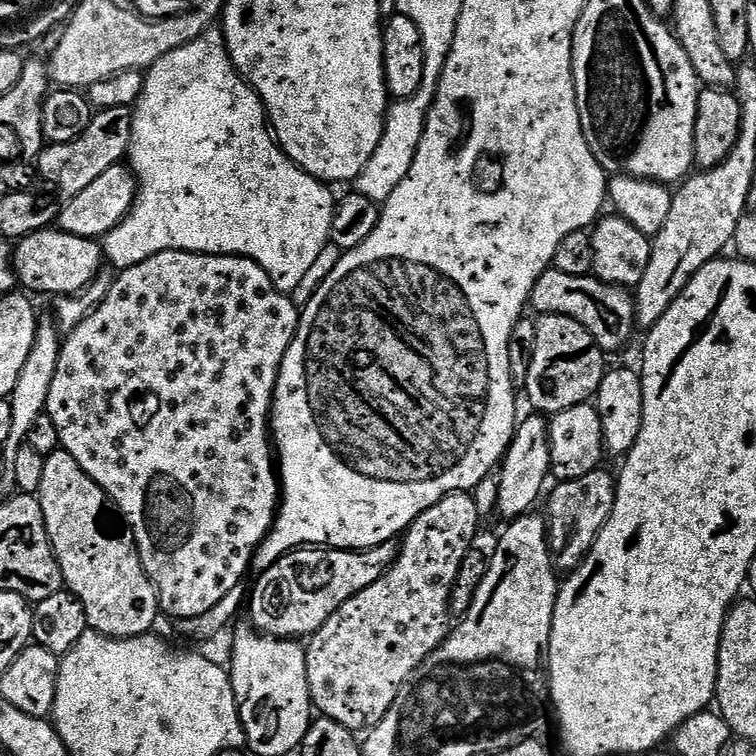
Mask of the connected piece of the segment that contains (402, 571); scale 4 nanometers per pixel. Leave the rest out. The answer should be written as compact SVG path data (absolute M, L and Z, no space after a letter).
M451 492L430 506L430 510L426 510L403 533L400 556L386 575L378 578L374 586L366 586L366 590L354 594L354 598L330 614L327 622L312 633L306 644L306 674L313 709L323 719L338 722L353 734L360 734L375 728L382 718L386 718L404 685L424 667L427 656L448 637L450 590L454 578L458 578L458 566L462 566L462 558L473 551L475 544L472 543L476 540L480 524L482 517L471 495Z

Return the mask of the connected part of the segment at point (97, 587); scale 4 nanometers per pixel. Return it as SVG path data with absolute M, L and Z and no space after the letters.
M57 450L44 458L38 499L62 570L64 588L82 602L89 629L118 638L149 635L155 629L152 627L160 612L160 600L142 566L136 540L114 515L108 495L74 462L69 452Z

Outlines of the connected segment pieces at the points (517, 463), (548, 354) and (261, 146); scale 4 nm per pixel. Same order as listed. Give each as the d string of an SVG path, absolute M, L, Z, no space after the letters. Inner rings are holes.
M531 414L526 420L521 419L517 425L516 432L512 437L511 446L504 455L498 471L501 474L501 488L498 490L498 502L496 512L505 516L505 521L511 522L518 516L531 513L544 488L544 483L549 483L552 467L550 466L549 434L547 431L547 419L540 414Z
M540 316L536 320L538 342L534 342L534 358L530 362L530 374L523 387L528 391L528 400L535 411L540 414L555 414L562 410L570 410L570 406L589 403L595 397L598 386L606 371L606 353L597 346L594 338L586 330L586 326L578 326L574 318L565 316Z
M219 27L207 28L198 38L194 38L186 46L178 46L178 50L170 50L170 54L166 54L147 69L142 94L132 108L132 137L126 164L136 177L136 200L132 203L126 218L122 218L118 226L114 226L102 237L105 261L109 265L112 263L116 270L138 266L138 262L146 262L146 258L163 252L201 252L203 256L245 256L246 259L262 266L266 274L270 274L270 282L274 282L279 292L291 294L298 290L298 282L306 278L306 274L314 266L314 261L318 259L318 254L322 254L322 250L330 242L330 222L334 218L337 202L337 197L332 196L333 189L323 180L315 180L310 174L306 174L280 149L269 125L264 103L234 66L224 41L223 31Z

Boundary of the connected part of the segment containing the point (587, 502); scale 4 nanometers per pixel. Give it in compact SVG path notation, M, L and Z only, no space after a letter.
M597 470L583 478L559 481L548 500L548 548L552 551L553 565L561 573L571 574L588 557L602 526L606 526L614 510L617 477L604 471Z

